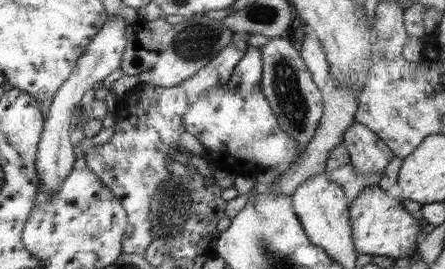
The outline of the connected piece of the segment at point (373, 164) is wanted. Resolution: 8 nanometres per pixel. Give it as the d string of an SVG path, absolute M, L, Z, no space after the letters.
M354 122L343 135L343 145L351 156L352 167L358 175L382 173L395 158L392 150L368 127Z

